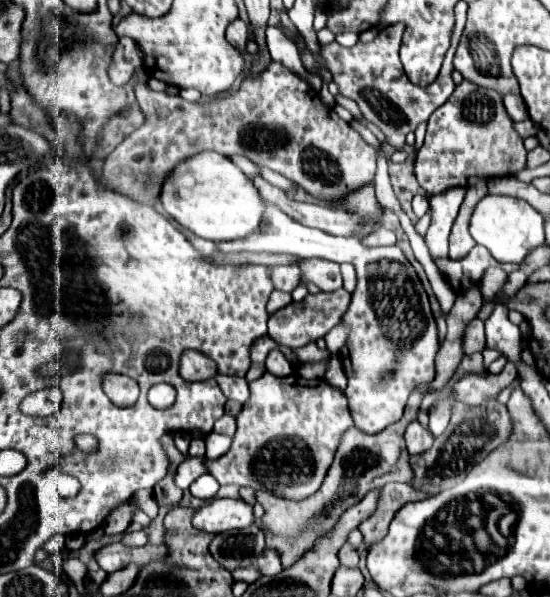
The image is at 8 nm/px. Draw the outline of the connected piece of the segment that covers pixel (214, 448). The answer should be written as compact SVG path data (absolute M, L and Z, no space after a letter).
M212 432L207 435L205 444L207 444L207 454L205 454L205 456L207 456L208 459L217 459L221 454L225 454L225 452L231 448L231 438Z

